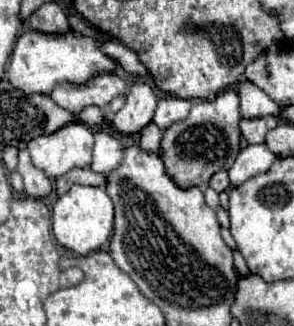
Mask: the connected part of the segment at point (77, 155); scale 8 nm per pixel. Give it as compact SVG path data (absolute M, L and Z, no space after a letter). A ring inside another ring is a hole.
M74 121L50 135L28 141L32 163L48 177L60 177L76 167L90 167L94 135L86 123Z

